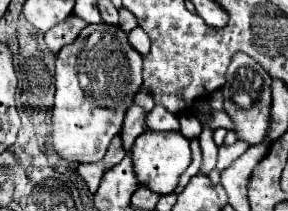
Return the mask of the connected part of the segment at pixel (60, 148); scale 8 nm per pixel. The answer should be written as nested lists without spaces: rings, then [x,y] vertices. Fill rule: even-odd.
[[[106,22],[88,24],[78,40],[68,44],[56,54],[56,96],[52,108],[52,136],[54,150],[64,160],[72,162],[98,162],[106,154],[110,140],[122,130],[126,110],[134,104],[134,96],[142,86],[142,54],[128,42],[128,34],[120,26]]]

